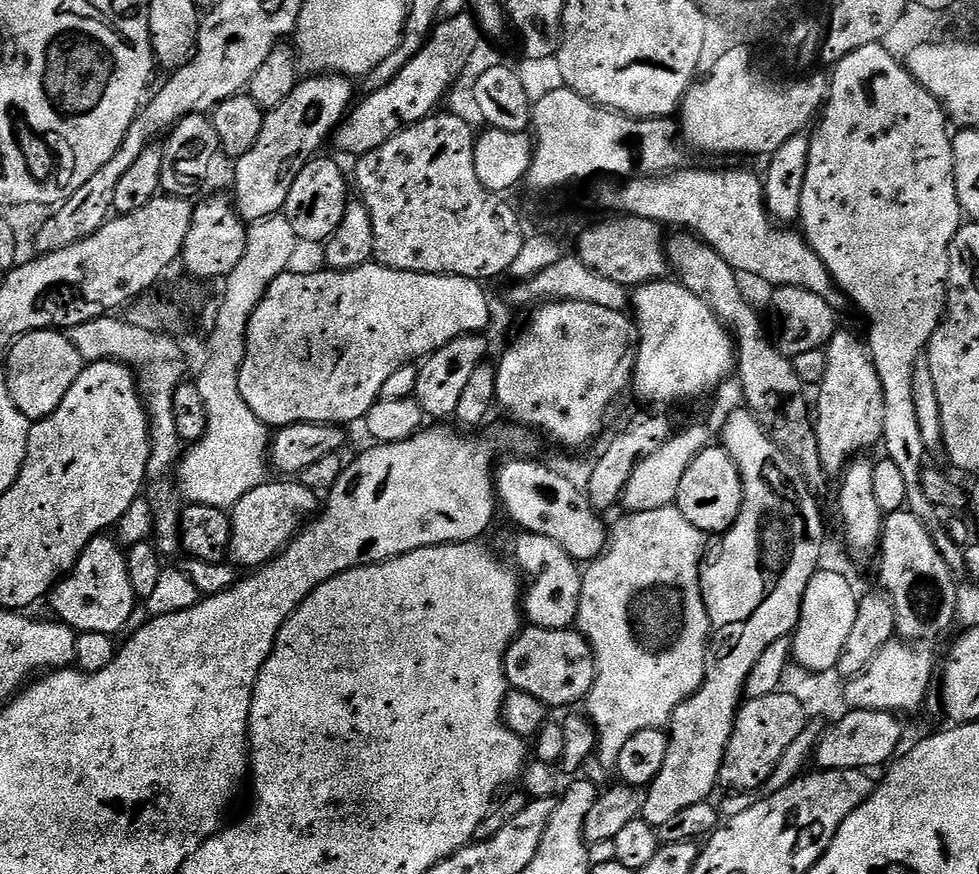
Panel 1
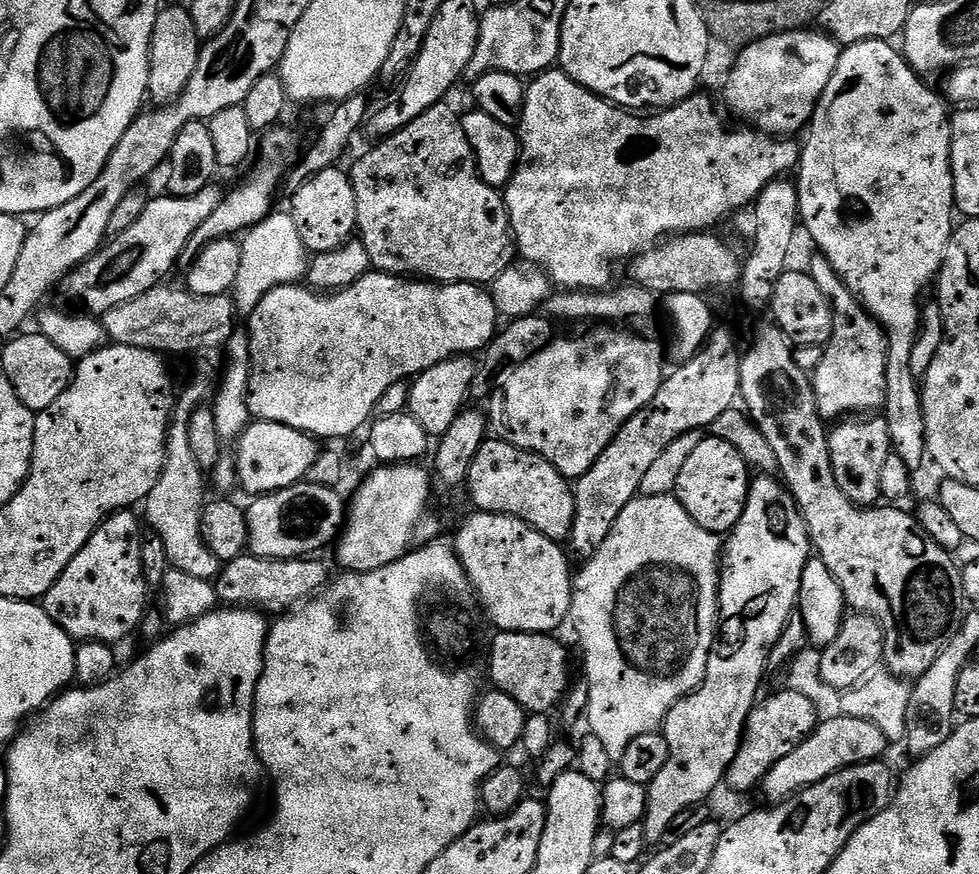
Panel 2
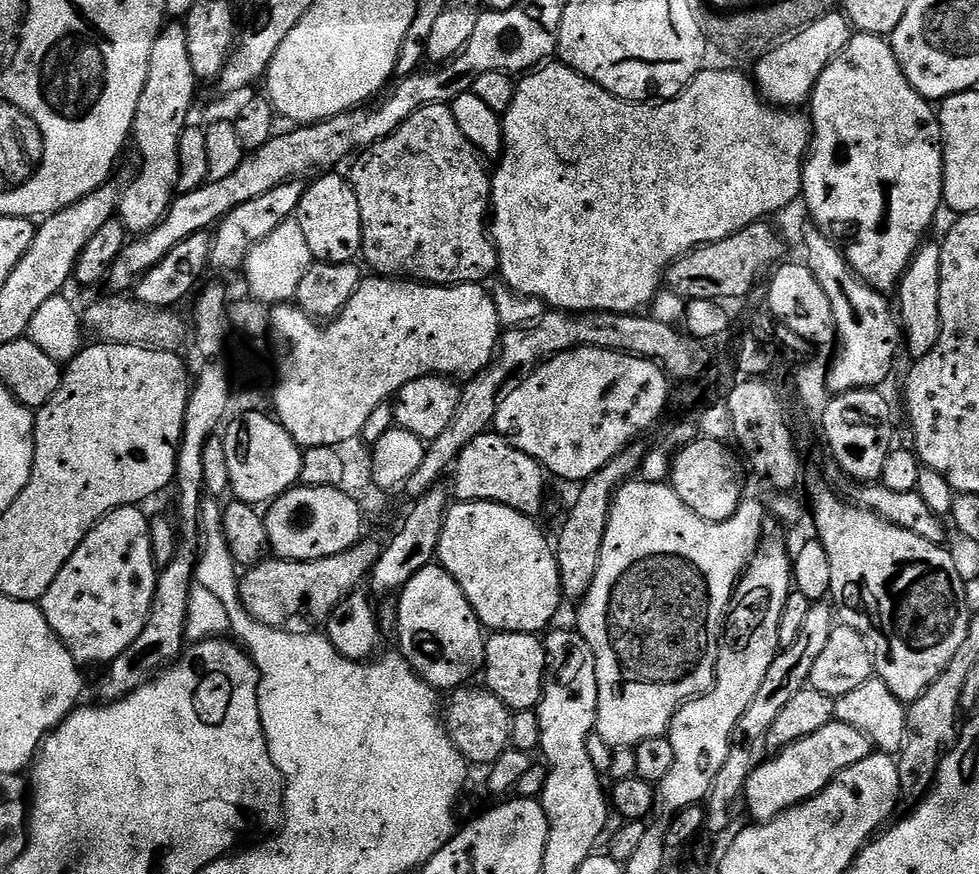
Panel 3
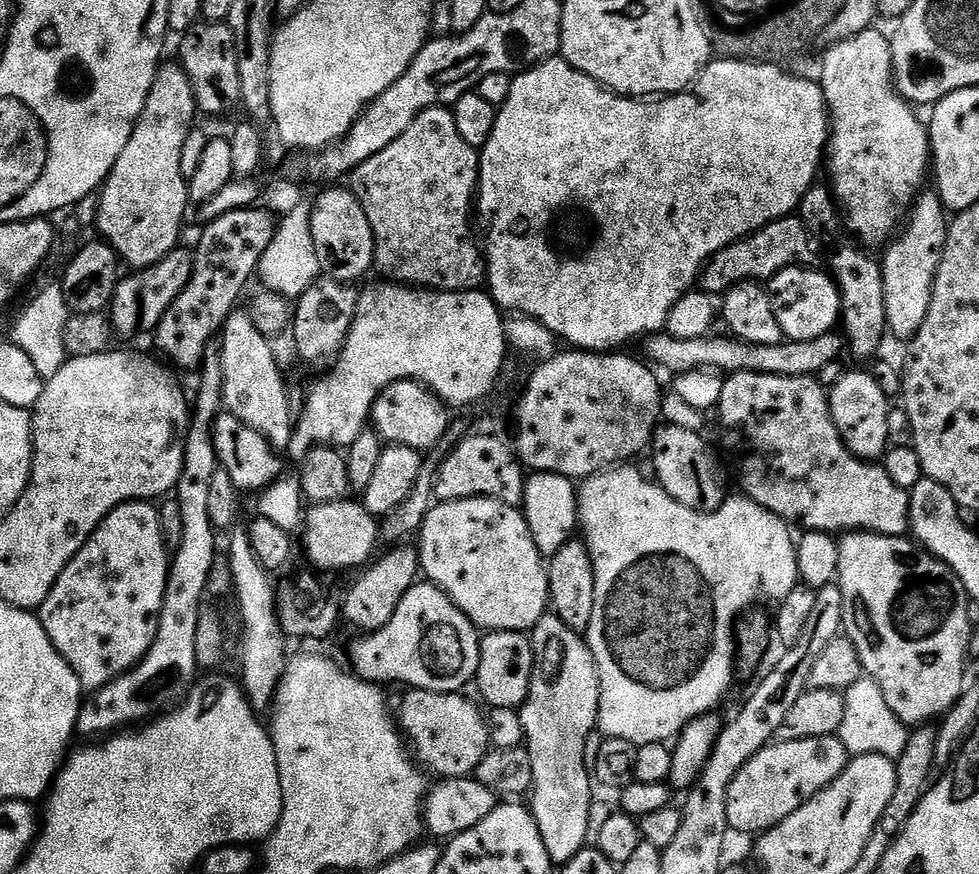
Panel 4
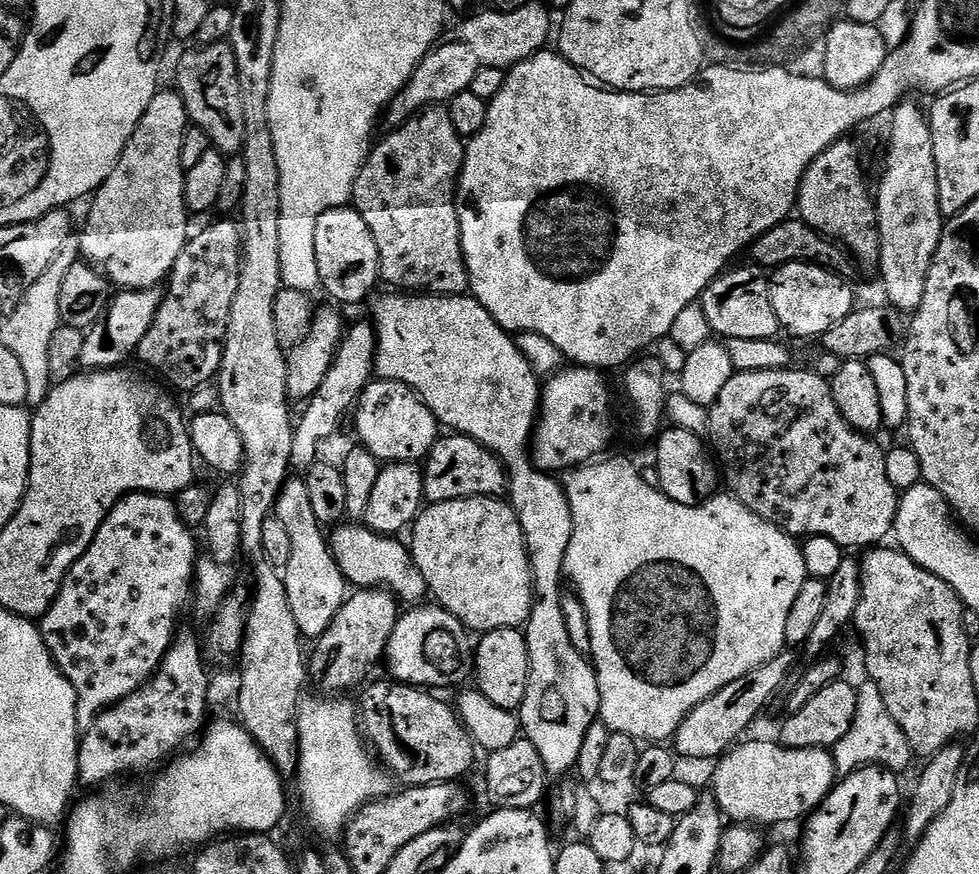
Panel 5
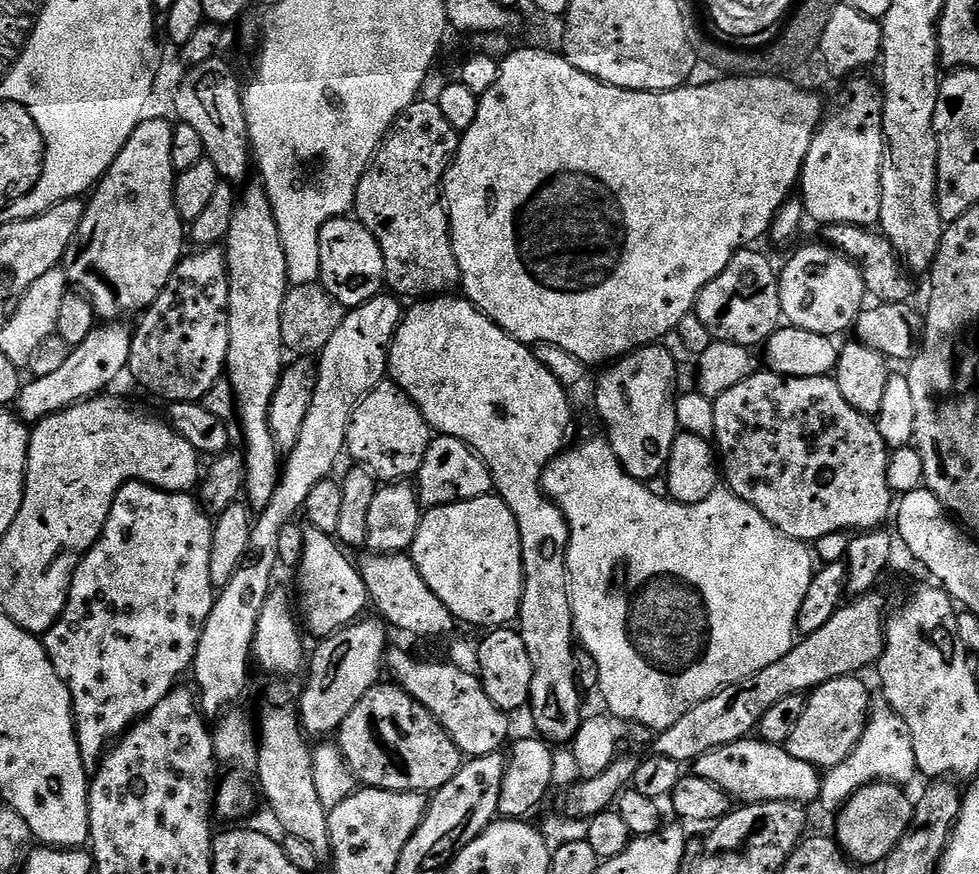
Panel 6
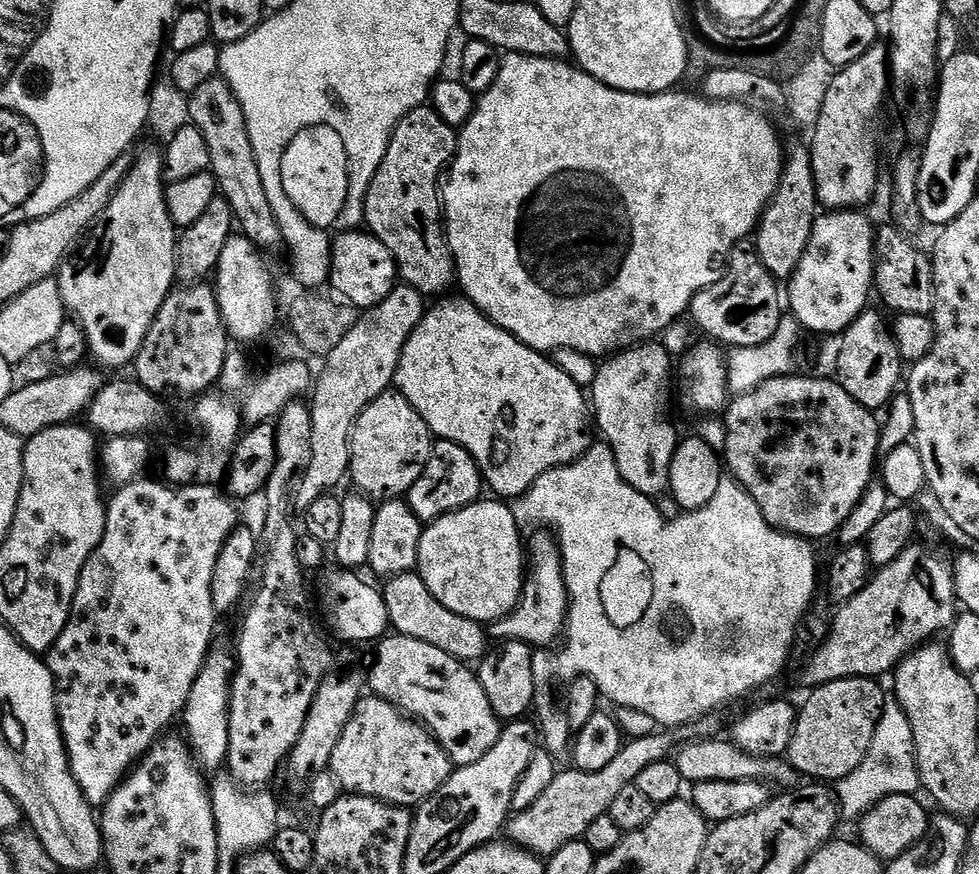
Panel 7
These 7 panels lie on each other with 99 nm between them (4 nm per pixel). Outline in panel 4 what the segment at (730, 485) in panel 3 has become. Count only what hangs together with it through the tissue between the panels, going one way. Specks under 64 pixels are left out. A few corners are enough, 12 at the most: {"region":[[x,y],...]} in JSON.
{"region":[[694,429],[652,435],[656,480],[682,506],[716,512],[730,496],[721,457]]}

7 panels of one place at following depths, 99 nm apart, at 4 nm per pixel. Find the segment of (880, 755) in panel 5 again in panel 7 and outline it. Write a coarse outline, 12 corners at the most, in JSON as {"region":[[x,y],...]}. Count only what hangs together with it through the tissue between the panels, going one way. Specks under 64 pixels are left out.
{"region":[[885,699],[866,758],[835,781],[856,822],[882,798],[920,791],[914,730]]}

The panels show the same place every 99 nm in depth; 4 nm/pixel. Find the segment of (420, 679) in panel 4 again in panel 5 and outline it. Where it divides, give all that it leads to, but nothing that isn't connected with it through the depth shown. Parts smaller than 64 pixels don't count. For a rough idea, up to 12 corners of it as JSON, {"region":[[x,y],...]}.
{"region":[[436,604],[397,620],[384,664],[428,690],[471,677],[474,646]]}

